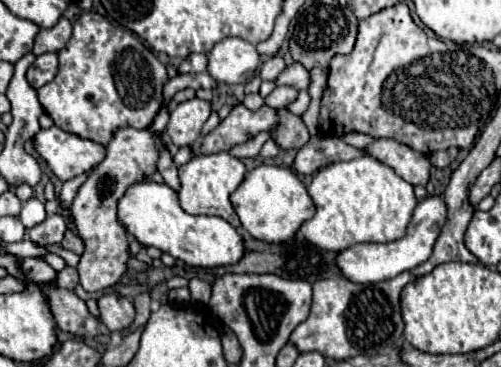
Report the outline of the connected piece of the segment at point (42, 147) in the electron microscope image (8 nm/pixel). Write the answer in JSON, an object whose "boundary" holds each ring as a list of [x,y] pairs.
{"boundary":[[[59,126],[41,130],[35,136],[35,148],[63,182],[97,166],[107,152],[105,144],[65,132]]]}

